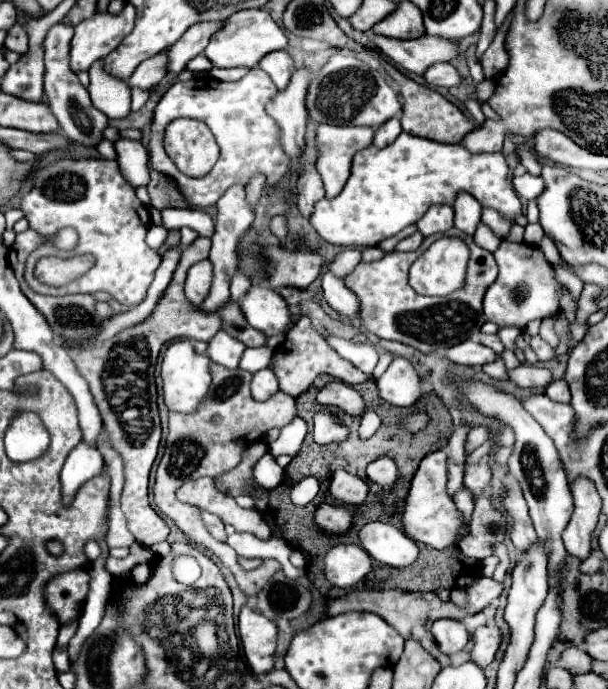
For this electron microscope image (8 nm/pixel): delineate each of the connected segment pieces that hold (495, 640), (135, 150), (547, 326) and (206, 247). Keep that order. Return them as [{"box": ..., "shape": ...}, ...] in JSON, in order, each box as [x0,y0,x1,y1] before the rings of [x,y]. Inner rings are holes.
[{"box":[468,627,500,669],"shape":[[[478,627],[472,633],[472,647],[468,649],[468,659],[472,663],[478,663],[480,669],[484,669],[488,663],[492,663],[498,645],[500,645],[500,629]]]},{"box":[114,139,150,185],"shape":[[[118,139],[114,143],[116,155],[118,155],[118,167],[122,177],[134,185],[146,185],[150,181],[150,167],[148,167],[148,151],[140,141],[130,139]]]},{"box":[540,317,558,347],"shape":[[[546,317],[546,319],[542,321],[542,325],[540,325],[540,337],[542,337],[544,341],[548,341],[552,347],[558,345],[558,337],[556,337],[556,333],[554,333],[554,319],[556,319],[556,317]]]},{"box":[116,237,220,363],"shape":[[[198,237],[192,245],[188,245],[184,251],[182,251],[182,259],[174,271],[174,277],[168,285],[168,289],[164,291],[164,297],[158,301],[158,305],[154,307],[154,311],[138,325],[127,328],[116,335],[116,339],[119,343],[134,343],[137,339],[146,341],[146,347],[148,347],[148,353],[152,353],[150,357],[150,363],[156,363],[156,357],[160,353],[160,347],[166,343],[166,341],[172,341],[172,339],[180,339],[180,337],[188,337],[188,339],[198,339],[198,341],[210,341],[210,337],[214,337],[218,333],[220,323],[218,323],[218,315],[216,313],[208,313],[208,311],[202,311],[200,307],[194,307],[188,303],[186,295],[184,295],[184,279],[186,279],[186,271],[188,267],[192,267],[194,263],[202,261],[202,259],[208,259],[208,251],[210,251],[210,239],[208,237]]]}]

